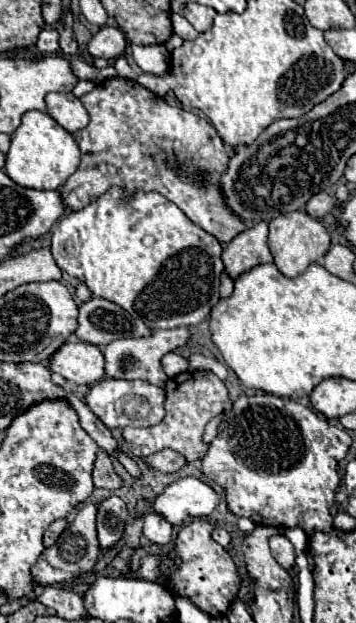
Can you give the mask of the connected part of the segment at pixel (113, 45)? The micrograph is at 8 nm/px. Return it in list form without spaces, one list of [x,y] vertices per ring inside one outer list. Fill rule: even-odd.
[[[101,27],[99,33],[93,35],[87,49],[93,57],[105,57],[105,59],[117,59],[127,47],[127,37],[123,29],[119,27]]]

